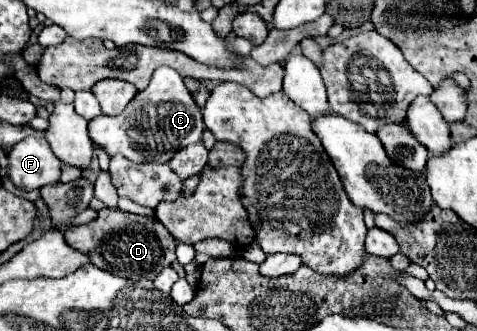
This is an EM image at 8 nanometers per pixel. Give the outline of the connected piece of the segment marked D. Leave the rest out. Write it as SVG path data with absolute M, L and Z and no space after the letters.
M102 209L98 213L98 219L88 223L88 225L76 225L64 231L64 239L70 247L90 255L92 263L108 273L114 273L118 277L126 277L132 281L138 279L150 279L154 281L154 277L168 265L172 265L172 261L176 261L176 241L174 237L168 233L168 229L164 229L164 225L160 225L158 219L150 219L150 217L142 217L142 215L134 215L134 213L126 213L120 209Z

